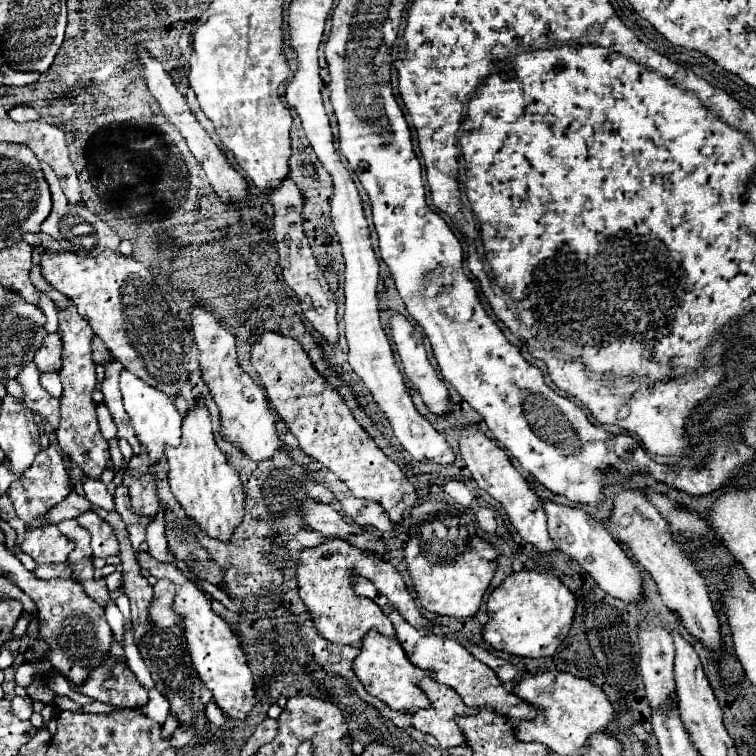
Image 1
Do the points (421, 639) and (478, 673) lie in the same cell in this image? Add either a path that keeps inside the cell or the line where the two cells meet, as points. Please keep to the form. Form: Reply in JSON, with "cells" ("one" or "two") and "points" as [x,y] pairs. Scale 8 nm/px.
{"cells":"one","points":[[446,667],[462,671],[473,666],[478,670]]}

